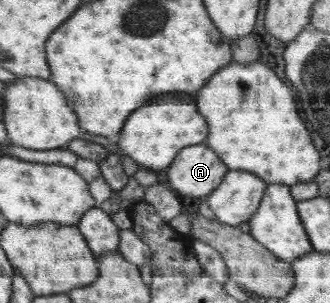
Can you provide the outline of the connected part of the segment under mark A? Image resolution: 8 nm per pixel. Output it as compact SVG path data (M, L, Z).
M198 144L188 146L178 155L178 162L169 166L170 189L180 197L206 198L225 179L230 168L222 164L221 156L214 150Z

